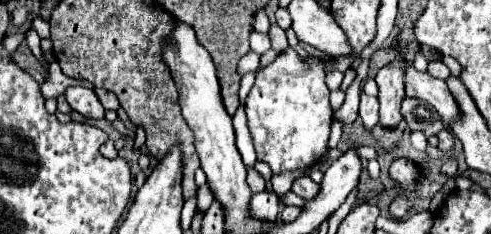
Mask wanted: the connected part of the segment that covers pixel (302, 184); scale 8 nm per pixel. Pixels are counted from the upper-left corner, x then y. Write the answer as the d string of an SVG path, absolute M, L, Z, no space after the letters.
M304 175L304 177L300 177L300 179L296 179L294 183L292 183L292 193L296 193L298 197L302 197L302 199L314 199L316 197L316 191L320 189L320 185L316 185L308 175Z

